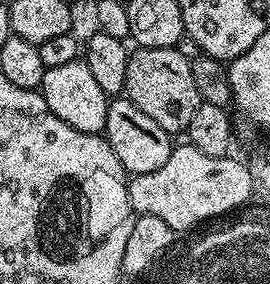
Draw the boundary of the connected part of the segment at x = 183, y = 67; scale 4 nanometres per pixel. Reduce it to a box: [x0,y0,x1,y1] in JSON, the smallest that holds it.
[126,47,201,133]

